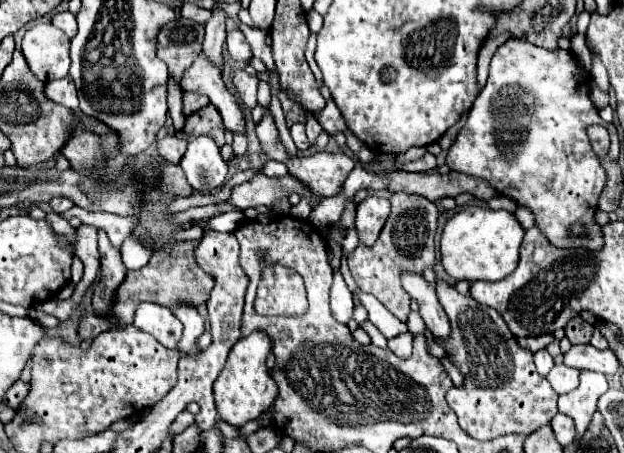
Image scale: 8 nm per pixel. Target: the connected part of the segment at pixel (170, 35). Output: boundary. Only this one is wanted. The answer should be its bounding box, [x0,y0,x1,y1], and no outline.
[156,17,204,85]

